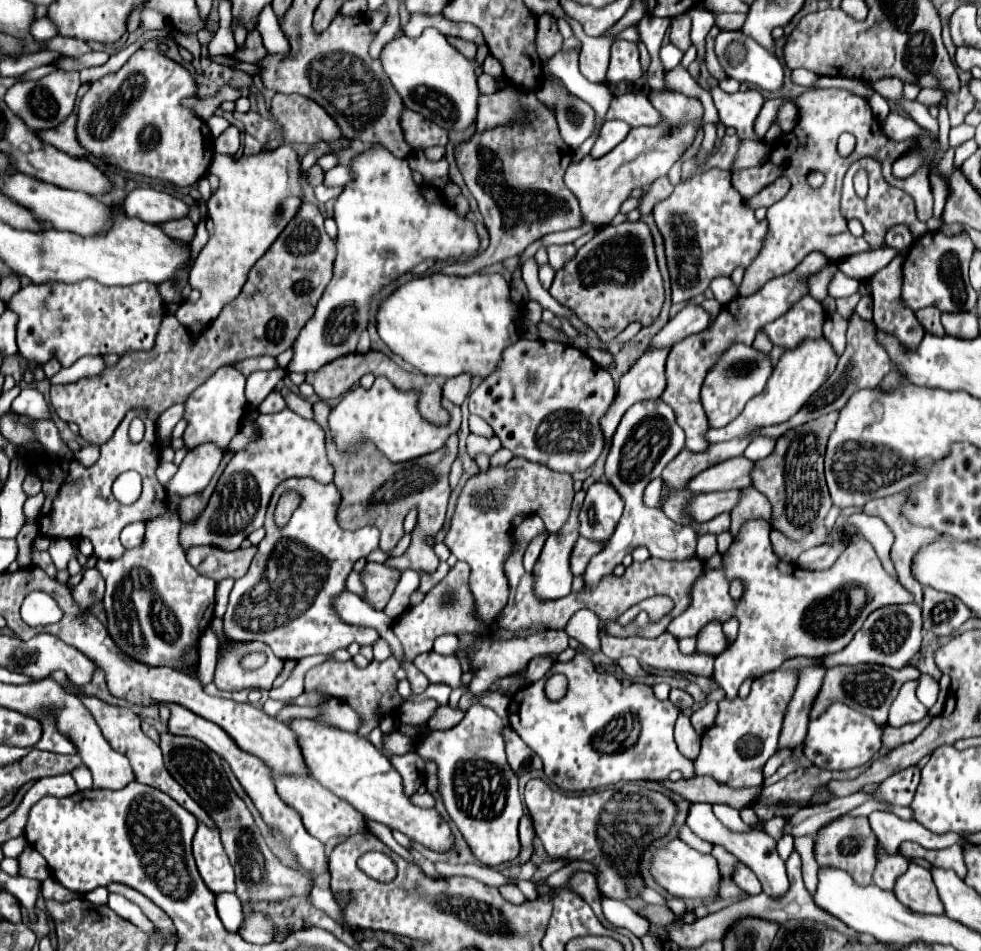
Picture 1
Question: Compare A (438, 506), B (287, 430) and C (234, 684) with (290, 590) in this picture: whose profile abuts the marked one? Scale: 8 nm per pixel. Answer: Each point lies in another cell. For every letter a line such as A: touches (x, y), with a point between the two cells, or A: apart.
A: touches (357, 529)
B: touches (283, 481)
C: touches (248, 642)

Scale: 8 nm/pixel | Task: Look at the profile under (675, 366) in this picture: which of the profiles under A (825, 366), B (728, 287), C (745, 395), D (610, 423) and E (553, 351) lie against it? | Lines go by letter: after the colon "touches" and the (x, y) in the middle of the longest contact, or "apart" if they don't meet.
A: touches (704, 438)
B: touches (730, 300)
C: touches (708, 372)
D: touches (664, 373)
E: apart

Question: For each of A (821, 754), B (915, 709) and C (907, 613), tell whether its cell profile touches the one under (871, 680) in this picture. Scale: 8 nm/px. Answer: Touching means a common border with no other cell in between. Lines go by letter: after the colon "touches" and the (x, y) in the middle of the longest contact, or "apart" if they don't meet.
A: touches (851, 708)
B: touches (906, 682)
C: touches (870, 663)

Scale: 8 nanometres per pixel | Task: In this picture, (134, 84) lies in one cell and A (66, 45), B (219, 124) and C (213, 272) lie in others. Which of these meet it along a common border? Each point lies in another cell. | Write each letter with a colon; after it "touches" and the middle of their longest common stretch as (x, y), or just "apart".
A: apart
B: touches (209, 131)
C: touches (211, 163)

